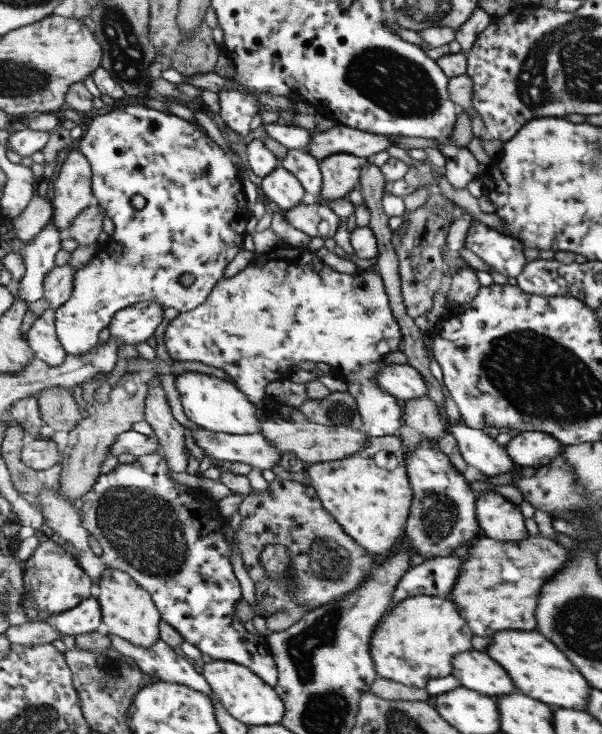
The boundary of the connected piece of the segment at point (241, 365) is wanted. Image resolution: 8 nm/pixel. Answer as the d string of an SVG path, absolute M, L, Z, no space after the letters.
M281 246L271 252L271 258L267 262L267 254L261 253L261 256L247 264L247 266L240 270L236 275L232 277L223 278L216 284L216 288L208 296L208 300L203 305L198 306L196 309L178 314L172 321L169 322L166 332L164 333L164 342L166 350L170 355L170 358L175 360L188 360L189 362L201 362L215 368L221 368L245 394L251 398L251 401L255 404L261 402L261 398L266 395L266 386L270 382L279 380L288 380L291 378L294 366L297 366L299 362L323 362L329 365L330 371L341 377L346 381L346 391L353 394L353 398L357 399L361 416L364 420L363 428L360 431L371 437L382 436L397 436L401 435L400 430L404 428L404 403L395 398L392 394L388 393L388 390L381 388L376 382L376 376L380 373L381 369L384 369L386 364L383 358L389 354L389 352L403 351L403 333L401 333L401 325L394 317L393 309L390 303L389 295L386 291L386 286L381 275L371 267L361 268L357 267L357 270L352 274L345 274L343 272L337 272L333 270L331 266L328 266L311 250L307 247L293 247L293 246Z

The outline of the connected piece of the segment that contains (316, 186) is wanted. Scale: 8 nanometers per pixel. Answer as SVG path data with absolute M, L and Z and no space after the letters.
M287 148L285 156L281 158L280 166L292 172L305 187L316 203L321 203L321 188L323 178L315 178L315 168L320 168L320 160L303 150Z

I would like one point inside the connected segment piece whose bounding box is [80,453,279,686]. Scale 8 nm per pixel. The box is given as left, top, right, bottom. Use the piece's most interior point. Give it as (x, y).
(169, 537)

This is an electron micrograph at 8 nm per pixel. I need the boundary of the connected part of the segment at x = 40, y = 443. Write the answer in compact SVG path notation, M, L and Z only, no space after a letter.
M35 439L26 442L20 452L22 462L35 471L53 468L62 459L63 450L52 440Z

